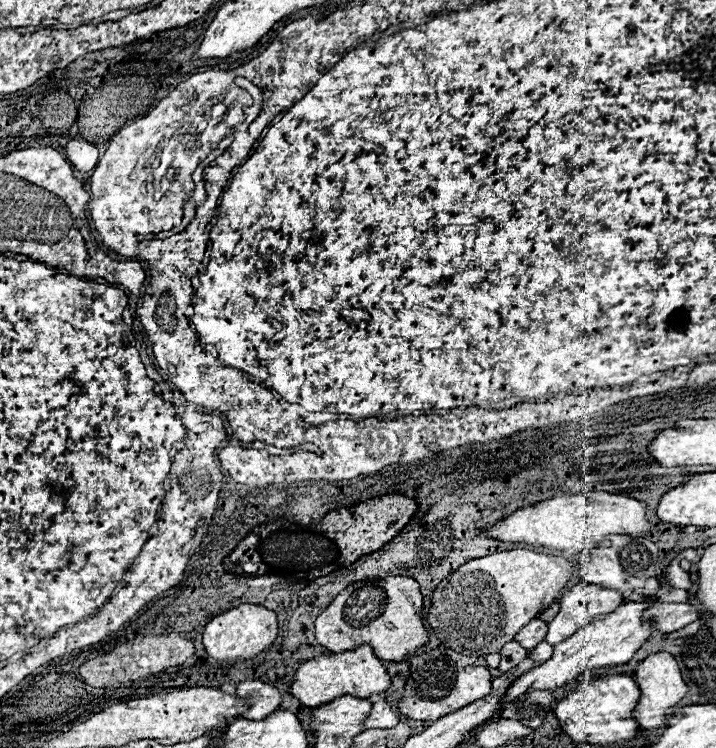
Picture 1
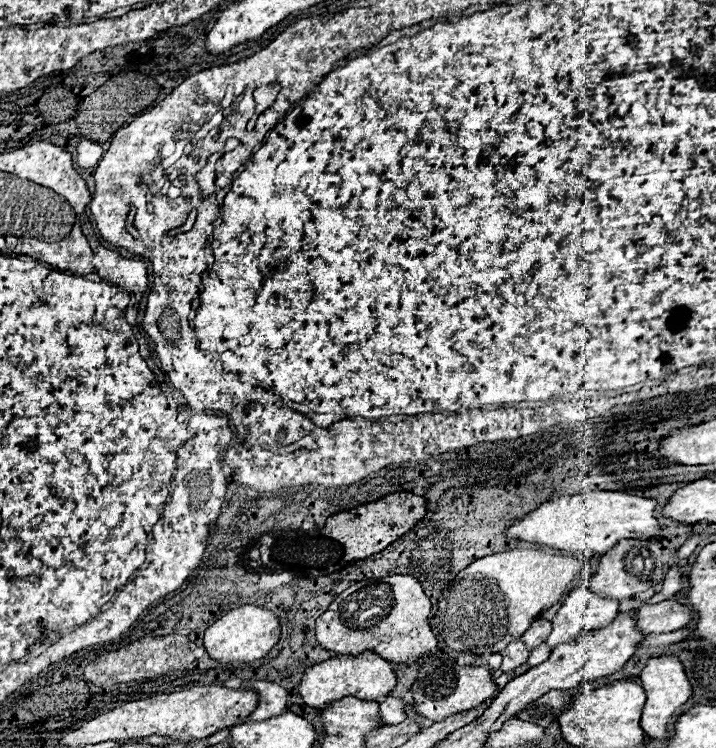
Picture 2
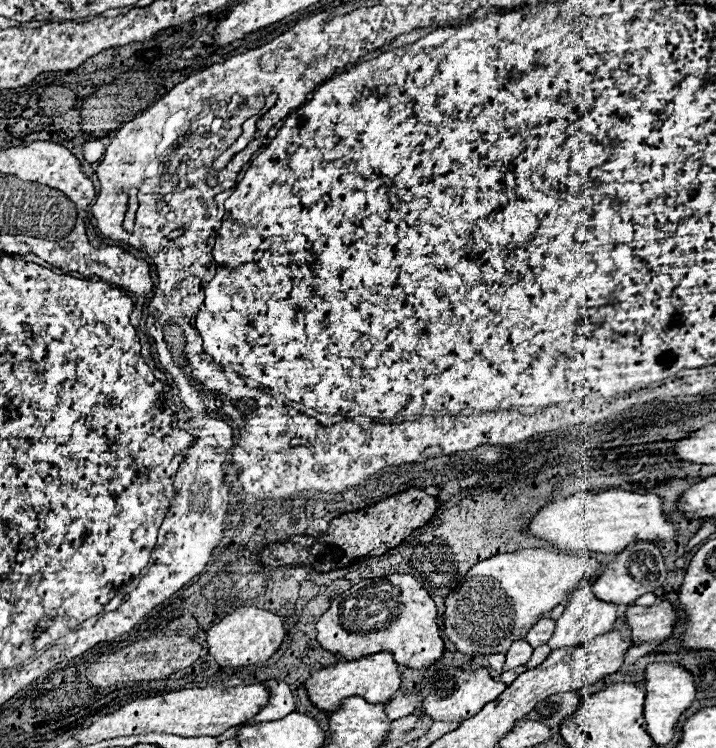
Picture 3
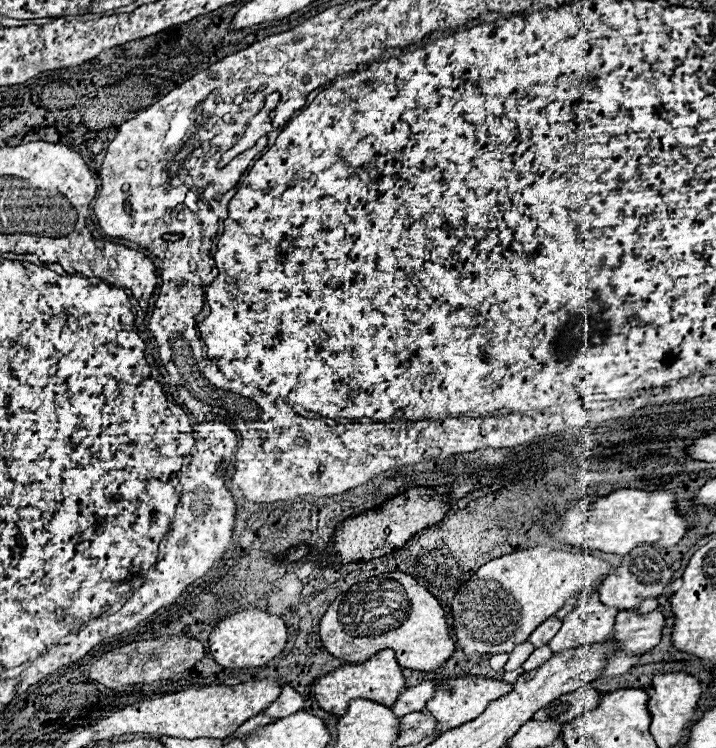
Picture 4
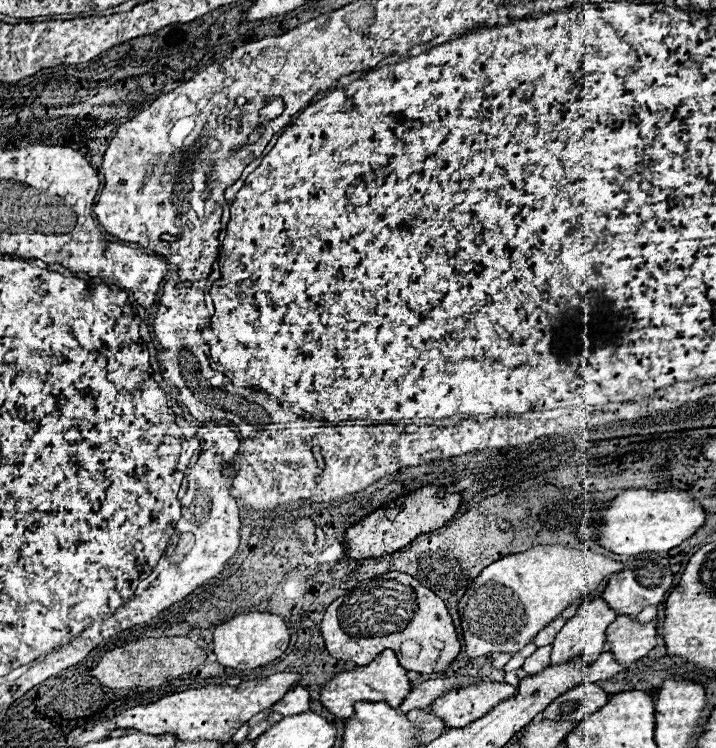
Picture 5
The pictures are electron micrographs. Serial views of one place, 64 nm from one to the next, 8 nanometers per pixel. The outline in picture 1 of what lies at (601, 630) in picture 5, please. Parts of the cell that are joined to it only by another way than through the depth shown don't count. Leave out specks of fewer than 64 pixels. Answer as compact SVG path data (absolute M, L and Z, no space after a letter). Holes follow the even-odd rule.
M580 582L560 598L560 612L548 624L546 642L560 644L568 640L576 630L582 630L592 618L610 614L616 606L622 604L622 594L614 588L594 586L590 582Z

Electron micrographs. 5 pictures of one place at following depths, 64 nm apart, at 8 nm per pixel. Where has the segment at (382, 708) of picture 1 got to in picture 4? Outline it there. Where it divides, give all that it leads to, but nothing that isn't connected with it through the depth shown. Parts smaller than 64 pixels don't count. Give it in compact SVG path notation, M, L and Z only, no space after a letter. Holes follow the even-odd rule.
M422 682L418 686L402 692L398 696L398 700L394 702L394 706L390 706L390 708L392 708L394 716L402 718L410 712L420 712L426 706L428 698L432 698L432 694L434 694L434 682Z

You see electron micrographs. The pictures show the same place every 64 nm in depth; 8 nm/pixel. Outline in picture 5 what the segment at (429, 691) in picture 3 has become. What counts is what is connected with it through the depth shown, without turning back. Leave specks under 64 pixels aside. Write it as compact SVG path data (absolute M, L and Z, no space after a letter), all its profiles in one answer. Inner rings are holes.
M478 682L444 692L430 704L430 708L444 720L446 728L460 728L482 718L496 706L496 702L510 698L512 694L516 694L516 688L506 682Z

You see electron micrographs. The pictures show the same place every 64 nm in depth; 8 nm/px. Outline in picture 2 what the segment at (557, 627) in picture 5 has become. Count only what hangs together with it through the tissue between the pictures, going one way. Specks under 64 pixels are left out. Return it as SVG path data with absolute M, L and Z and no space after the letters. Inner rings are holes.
M540 618L540 620L532 622L532 626L520 636L520 640L522 640L528 648L536 648L536 646L540 646L542 642L546 642L550 630L552 630L552 622Z

